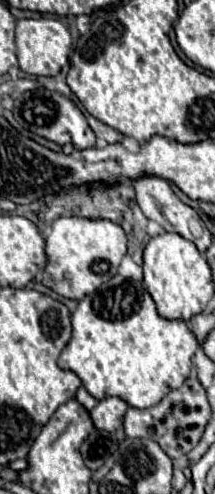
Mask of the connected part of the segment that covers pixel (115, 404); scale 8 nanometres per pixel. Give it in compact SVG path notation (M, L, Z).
M103 398L91 410L91 420L97 430L115 432L123 426L123 418L125 418L127 408L129 408L129 404L125 404L121 398Z

